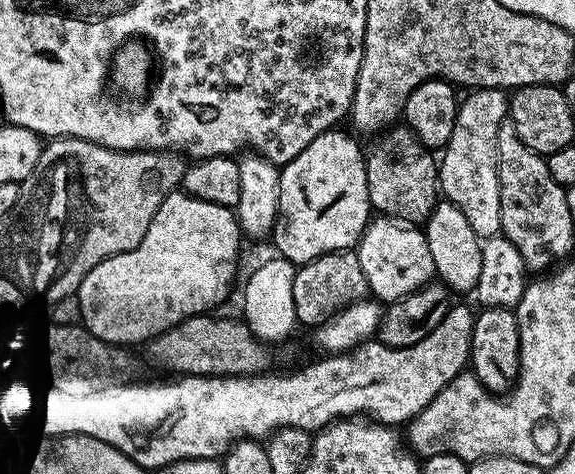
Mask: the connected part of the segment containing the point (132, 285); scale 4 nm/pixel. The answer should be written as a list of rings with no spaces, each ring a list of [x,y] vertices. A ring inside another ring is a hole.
[[[180,189],[173,191],[163,201],[163,205],[159,205],[159,213],[155,213],[155,217],[151,221],[143,241],[139,241],[139,245],[135,245],[135,249],[131,249],[127,253],[119,253],[115,257],[107,257],[102,263],[95,265],[95,269],[91,269],[87,273],[87,277],[83,277],[81,286],[75,292],[81,306],[80,322],[85,330],[92,333],[95,337],[99,337],[104,343],[112,343],[114,345],[142,343],[142,345],[145,345],[163,334],[167,329],[179,325],[193,315],[204,315],[212,312],[212,307],[219,306],[228,297],[229,290],[233,287],[233,278],[237,275],[237,258],[241,255],[241,239],[243,240],[243,232],[241,226],[237,224],[234,208],[224,207],[223,205],[211,205],[211,201],[199,201]]]

